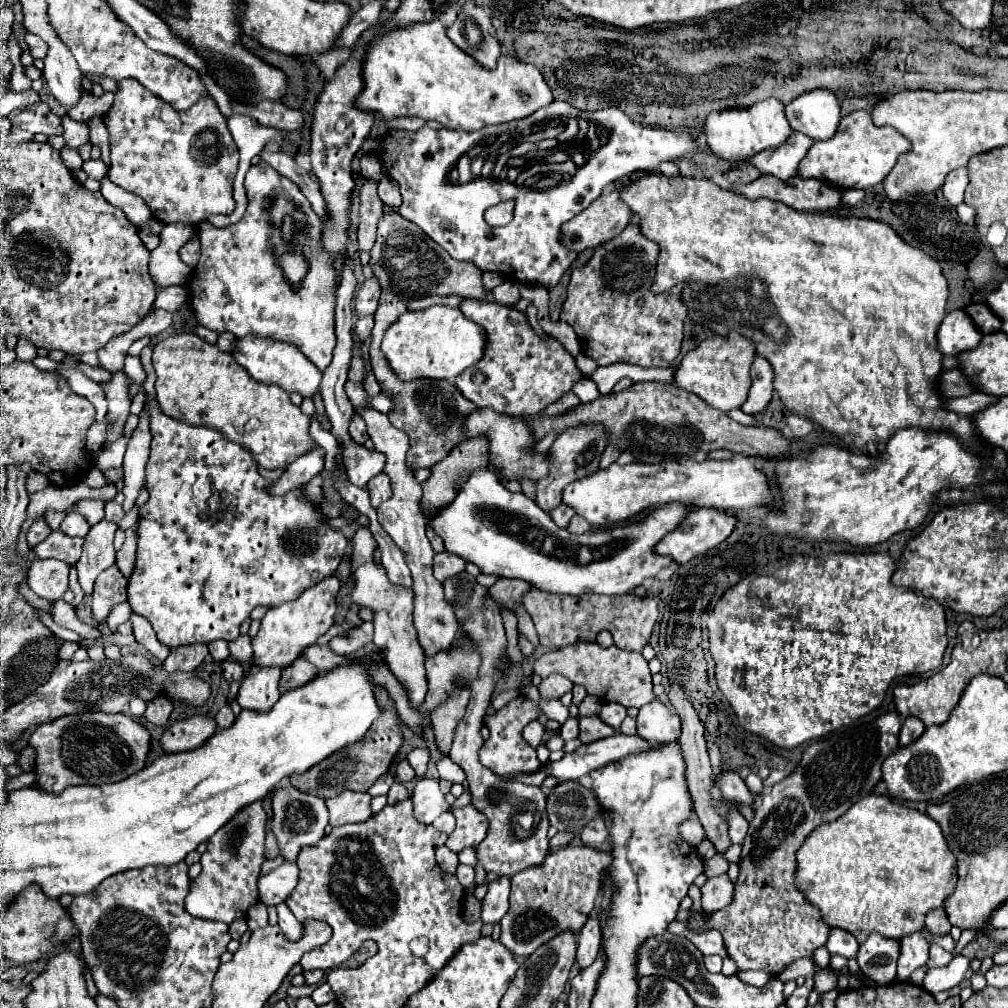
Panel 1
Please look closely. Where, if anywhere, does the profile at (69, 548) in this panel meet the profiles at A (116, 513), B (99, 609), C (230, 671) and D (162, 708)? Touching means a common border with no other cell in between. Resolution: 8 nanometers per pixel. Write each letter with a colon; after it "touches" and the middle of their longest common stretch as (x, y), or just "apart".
A: apart
B: apart
C: apart
D: apart

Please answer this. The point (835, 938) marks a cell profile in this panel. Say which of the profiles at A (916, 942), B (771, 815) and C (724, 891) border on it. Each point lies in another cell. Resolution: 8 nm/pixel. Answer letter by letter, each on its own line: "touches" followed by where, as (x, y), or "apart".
A: apart
B: touches (828, 937)
C: apart

